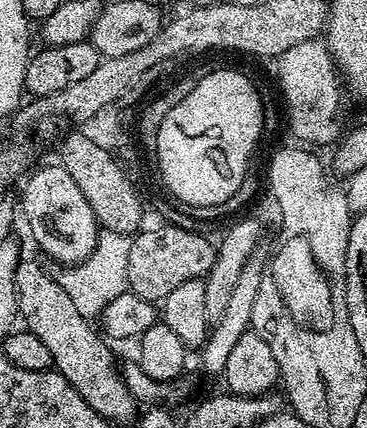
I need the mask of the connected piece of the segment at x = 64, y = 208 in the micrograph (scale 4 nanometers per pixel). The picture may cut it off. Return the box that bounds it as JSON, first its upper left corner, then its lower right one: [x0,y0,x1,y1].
[20,164,100,267]

